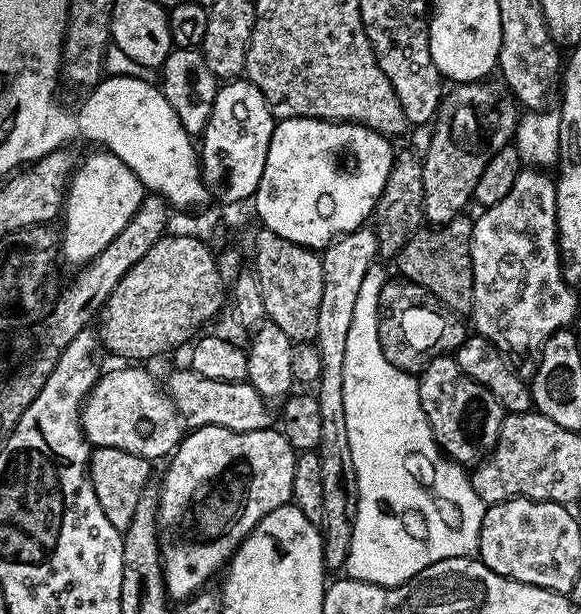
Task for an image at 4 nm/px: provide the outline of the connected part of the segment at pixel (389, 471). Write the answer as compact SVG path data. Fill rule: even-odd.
M380 265L366 269L366 277L362 277L362 285L358 289L358 301L354 304L354 321L350 321L350 333L346 333L346 429L350 436L350 454L354 457L354 473L358 477L358 513L354 521L354 537L350 541L346 575L374 585L400 587L438 561L471 556L480 545L486 505L478 493L474 493L472 480L465 468L447 458L432 436L418 397L417 376L398 369L386 361L382 353L382 345L378 341L378 309L385 282L386 274Z

